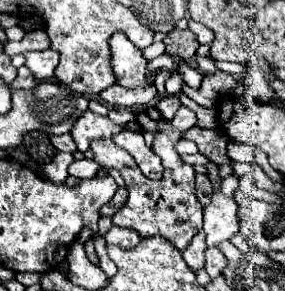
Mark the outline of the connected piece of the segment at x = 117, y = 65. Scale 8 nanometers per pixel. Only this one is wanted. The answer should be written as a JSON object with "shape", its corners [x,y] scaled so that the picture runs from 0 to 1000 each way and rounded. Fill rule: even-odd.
{"shape":[[[396,113],[382,127],[382,175],[404,285],[446,306],[495,306],[516,278],[544,271],[544,251],[516,251],[516,203],[495,168],[481,168],[439,113]]]}

